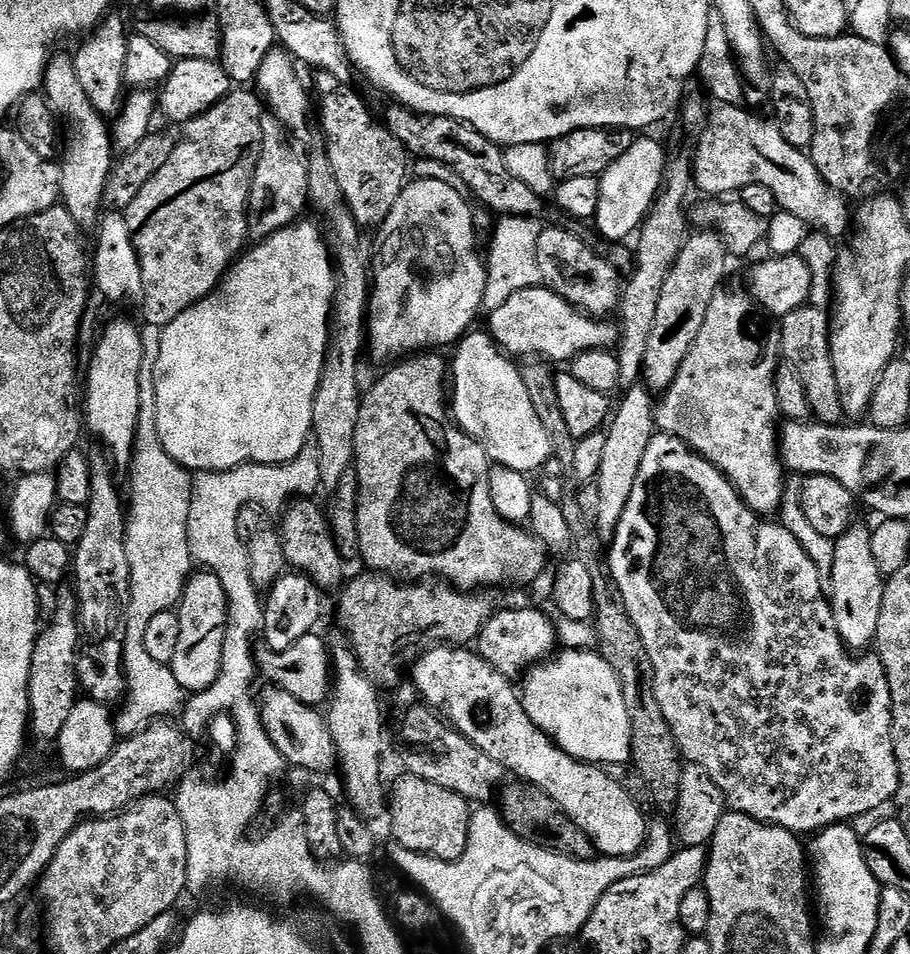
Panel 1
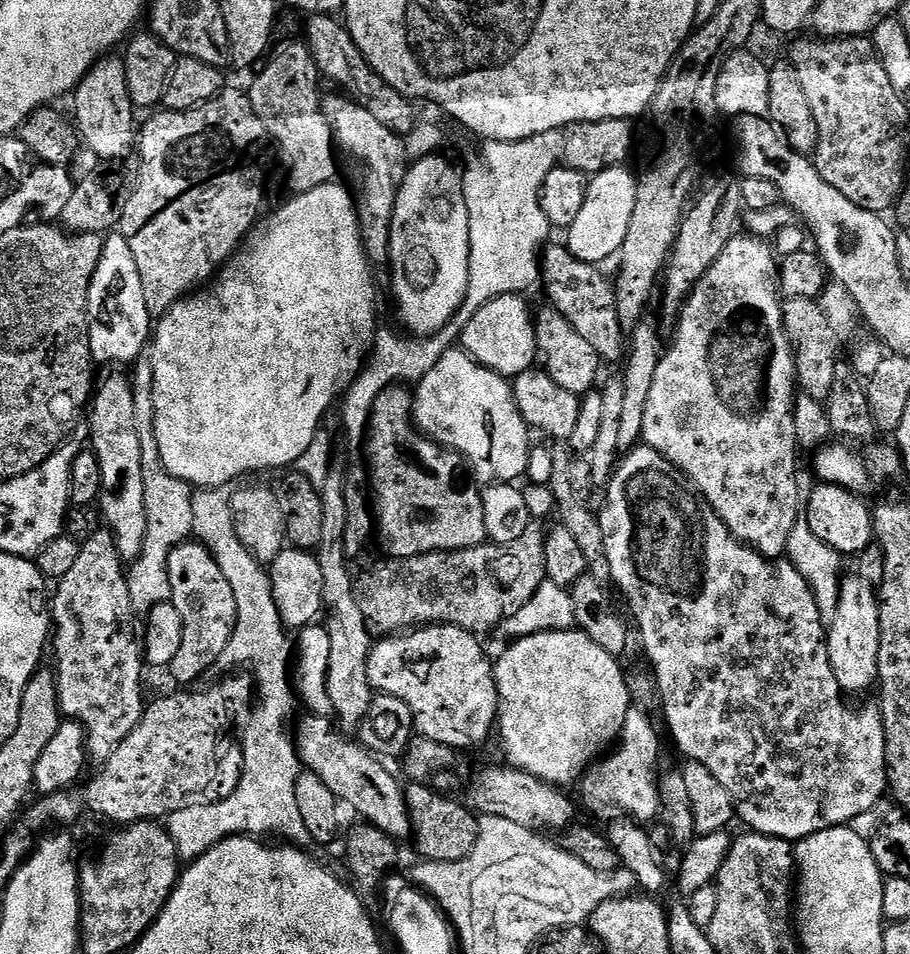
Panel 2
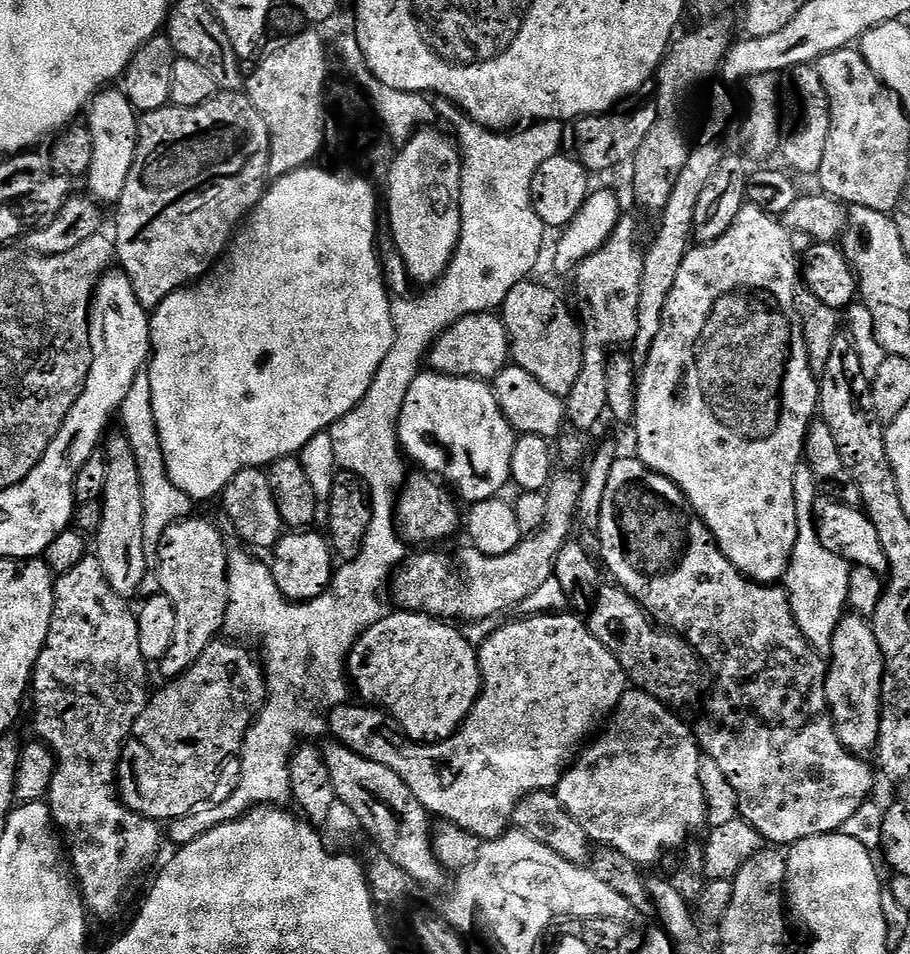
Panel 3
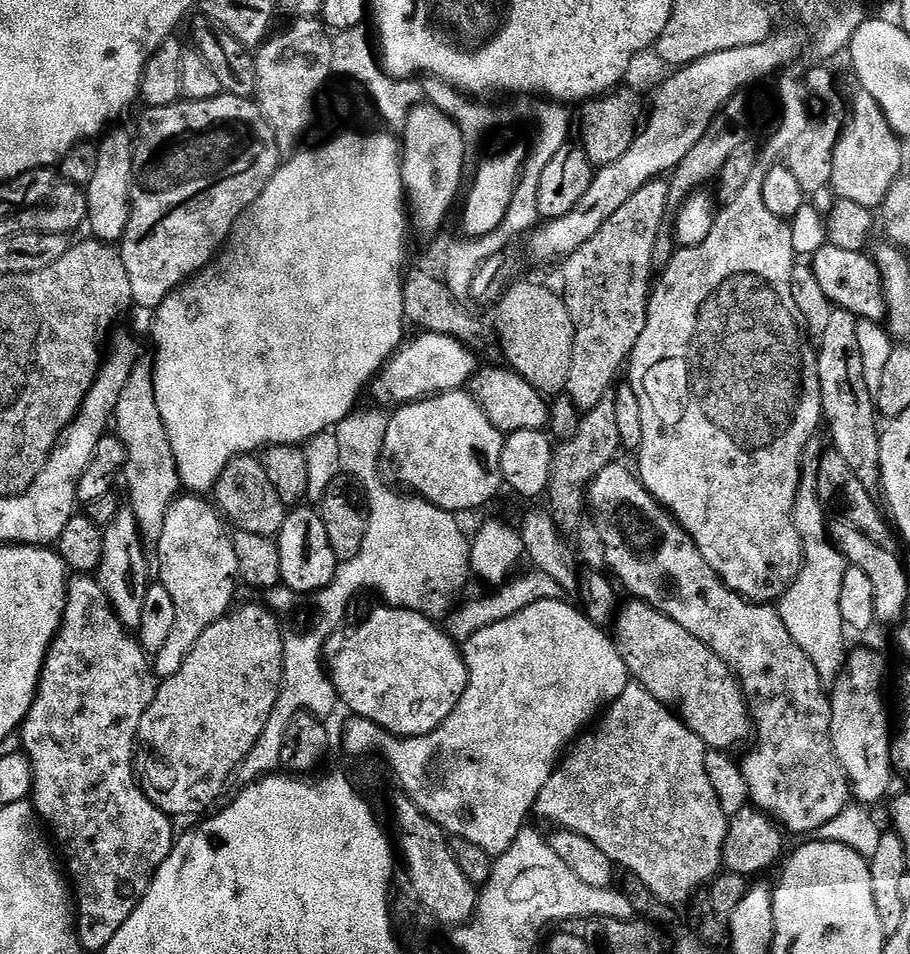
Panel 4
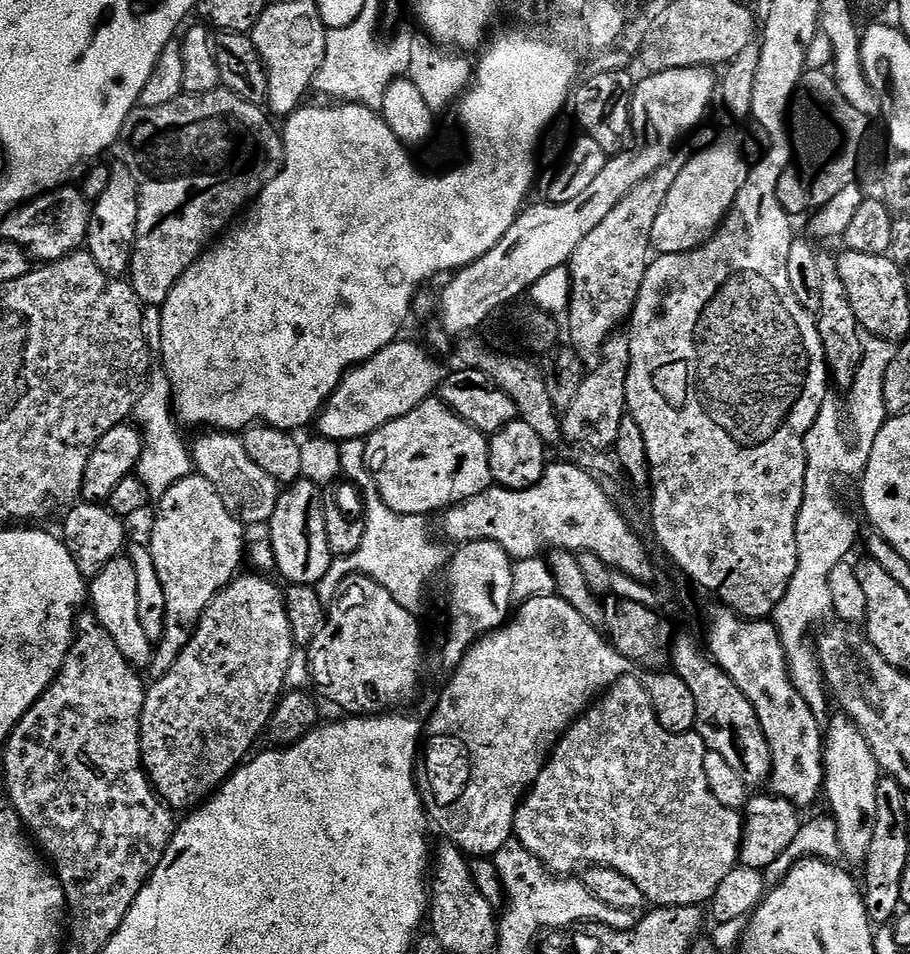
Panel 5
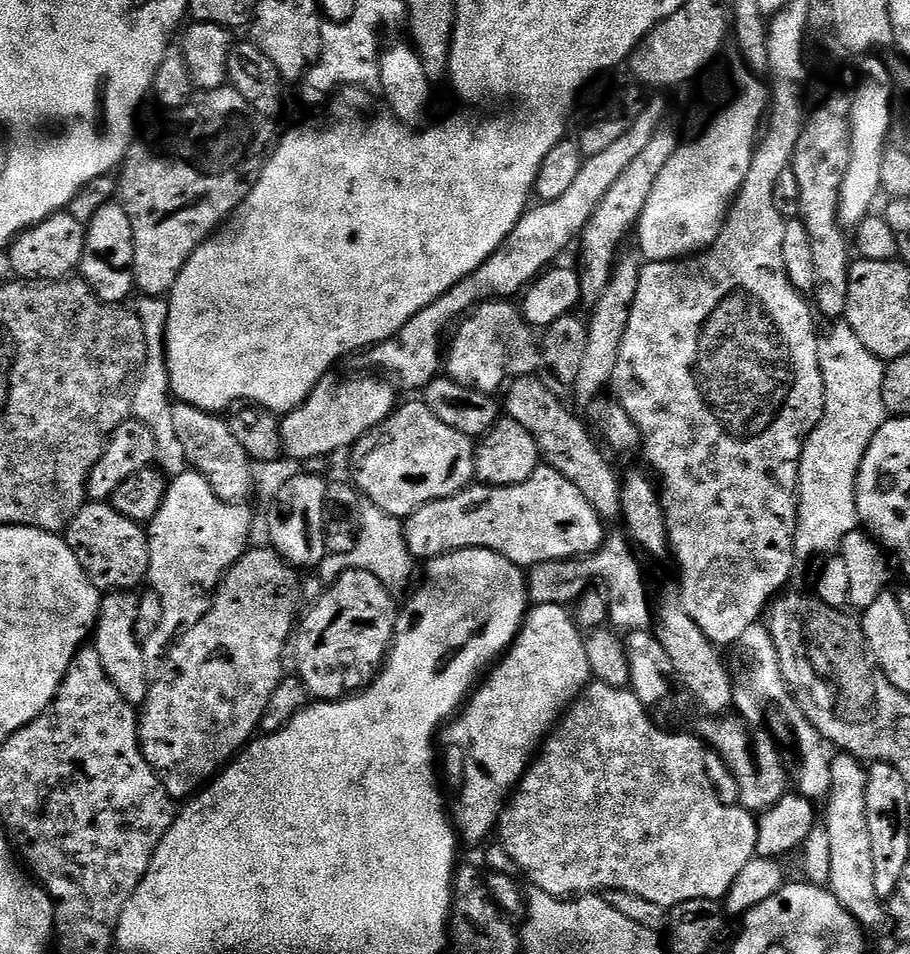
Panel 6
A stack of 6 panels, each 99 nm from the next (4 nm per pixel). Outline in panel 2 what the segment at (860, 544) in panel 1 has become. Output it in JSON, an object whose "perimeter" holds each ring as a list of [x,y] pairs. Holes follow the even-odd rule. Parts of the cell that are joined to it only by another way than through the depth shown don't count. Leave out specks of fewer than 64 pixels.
{"perimeter":[[[850,574],[841,581],[838,608],[826,628],[830,666],[841,693],[864,692],[878,680],[878,650],[881,640],[879,595],[860,576]]]}

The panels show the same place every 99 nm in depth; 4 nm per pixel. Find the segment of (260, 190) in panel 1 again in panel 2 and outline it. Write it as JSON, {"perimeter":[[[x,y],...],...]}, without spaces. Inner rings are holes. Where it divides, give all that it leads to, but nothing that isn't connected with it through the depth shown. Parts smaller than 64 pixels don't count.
{"perimeter":[[[254,102],[251,103],[251,106],[254,107],[254,112],[263,123],[265,135],[270,140],[272,138],[273,142],[278,146],[281,156],[280,162],[283,168],[288,171],[288,184],[292,188],[291,191],[294,194],[309,192],[322,184],[331,183],[335,179],[334,174],[338,170],[338,166],[336,164],[336,149],[334,146],[331,125],[328,120],[326,120],[321,109],[313,113],[264,112],[264,108],[255,108],[256,104]]]}

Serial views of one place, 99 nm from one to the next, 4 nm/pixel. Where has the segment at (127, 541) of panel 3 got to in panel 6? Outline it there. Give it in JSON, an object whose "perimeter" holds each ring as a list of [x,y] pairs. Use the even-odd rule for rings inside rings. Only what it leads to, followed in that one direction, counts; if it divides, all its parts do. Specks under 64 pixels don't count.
{"perimeter":[[[128,590],[109,591],[100,602],[100,618],[94,633],[94,646],[102,658],[102,664],[106,666],[108,677],[133,706],[143,705],[150,687],[148,656],[144,653],[140,635],[139,599]]]}

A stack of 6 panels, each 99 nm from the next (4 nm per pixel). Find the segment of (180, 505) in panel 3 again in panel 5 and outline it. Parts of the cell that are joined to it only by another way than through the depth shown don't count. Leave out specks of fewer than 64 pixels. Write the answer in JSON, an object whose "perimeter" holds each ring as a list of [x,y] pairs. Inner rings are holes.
{"perimeter":[[[149,371],[136,403],[134,420],[144,440],[144,449],[136,463],[134,475],[142,482],[142,486],[146,486],[149,497],[162,497],[166,494],[166,490],[170,490],[170,486],[174,486],[174,482],[193,475],[194,472],[192,453],[189,445],[187,443],[184,445],[184,440],[180,437],[181,425],[174,415],[172,387],[168,381],[167,372]]]}

